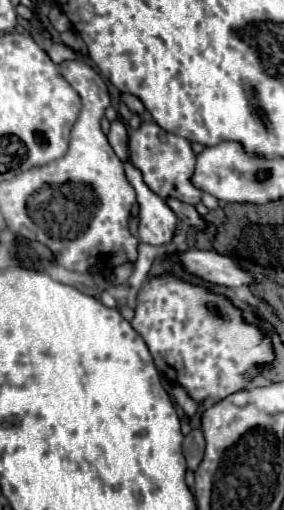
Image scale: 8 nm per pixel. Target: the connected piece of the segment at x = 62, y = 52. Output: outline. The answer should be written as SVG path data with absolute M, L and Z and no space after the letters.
M56 42L56 44L52 44L52 46L50 46L48 56L52 58L52 62L54 62L54 64L60 64L60 62L64 62L64 60L72 60L76 54L74 54L66 44Z

